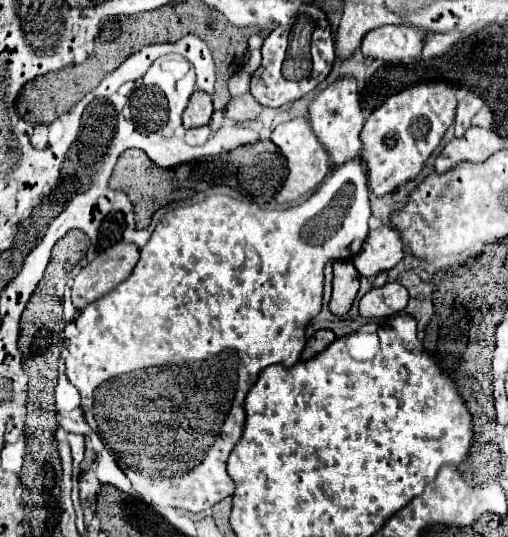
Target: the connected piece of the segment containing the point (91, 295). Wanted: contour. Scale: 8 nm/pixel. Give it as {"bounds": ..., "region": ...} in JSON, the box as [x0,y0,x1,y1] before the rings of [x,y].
{"bounds":[72,243,138,309],"region":[[[116,243],[114,247],[96,255],[72,283],[72,303],[84,309],[88,303],[110,293],[122,283],[138,263],[138,247],[134,243]]]}

